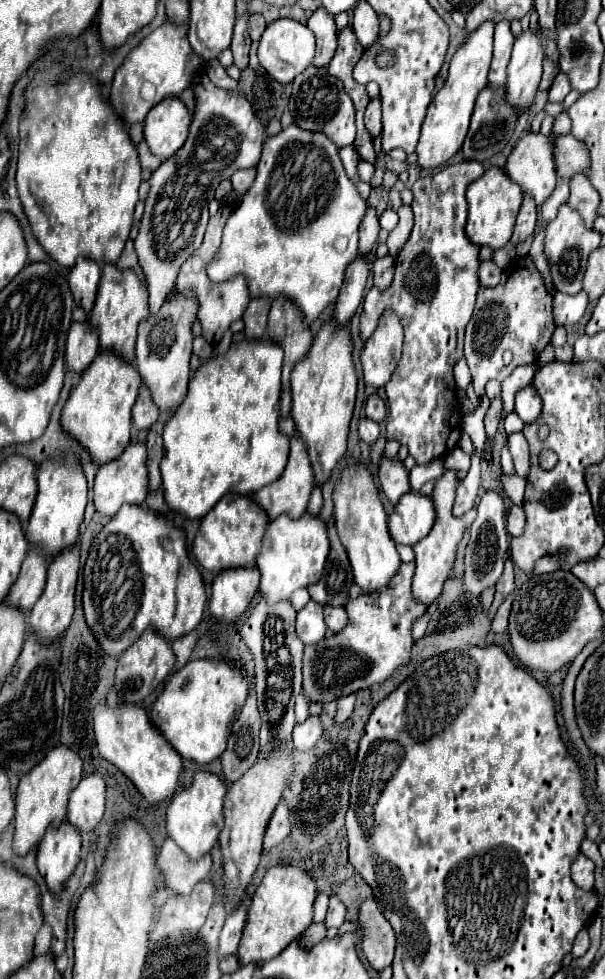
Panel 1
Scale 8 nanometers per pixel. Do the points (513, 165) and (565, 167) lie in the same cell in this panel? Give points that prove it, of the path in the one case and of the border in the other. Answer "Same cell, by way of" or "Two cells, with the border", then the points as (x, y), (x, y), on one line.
Two cells, with the border (542, 206), (548, 200), (548, 197), (550, 197), (550, 195), (553, 193), (553, 190), (556, 188), (557, 185), (555, 160), (556, 137)

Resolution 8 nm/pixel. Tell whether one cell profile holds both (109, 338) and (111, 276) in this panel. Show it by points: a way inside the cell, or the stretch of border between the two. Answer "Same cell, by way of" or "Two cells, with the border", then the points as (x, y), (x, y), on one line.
Same cell, by way of (104, 319), (104, 282)

